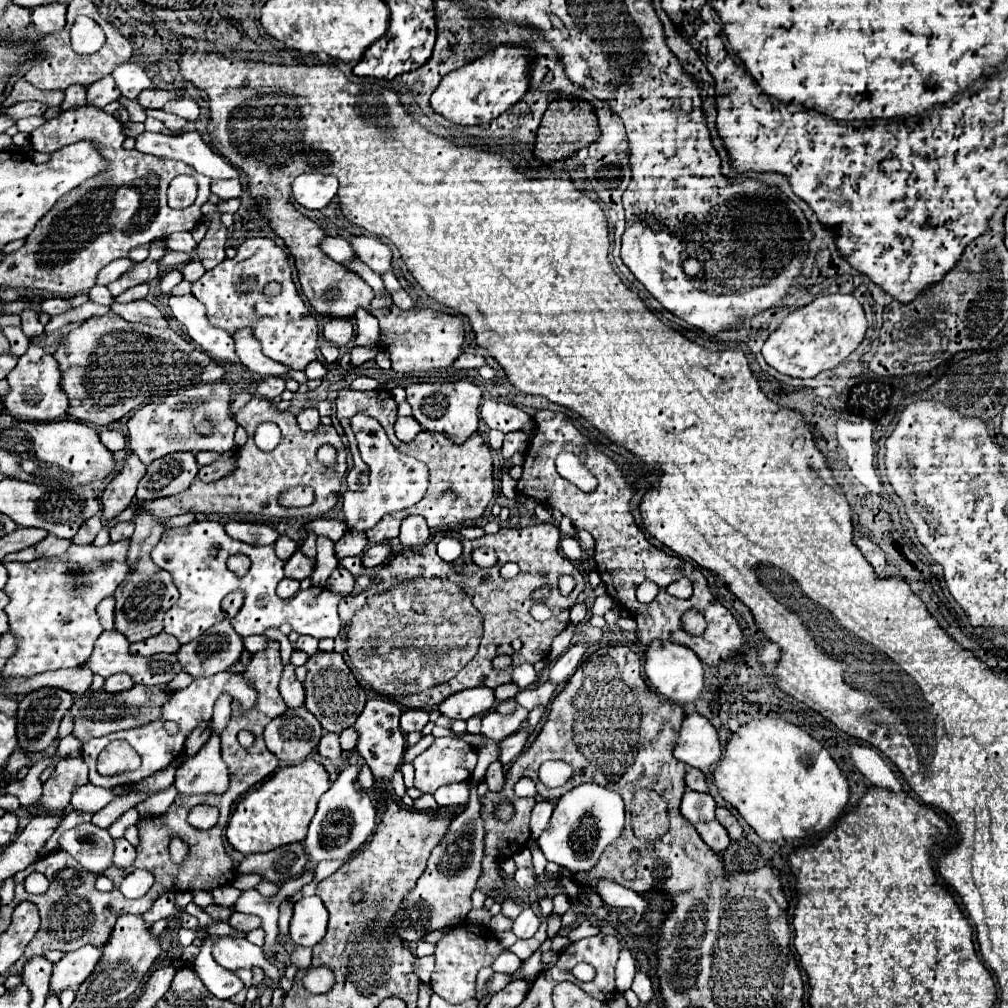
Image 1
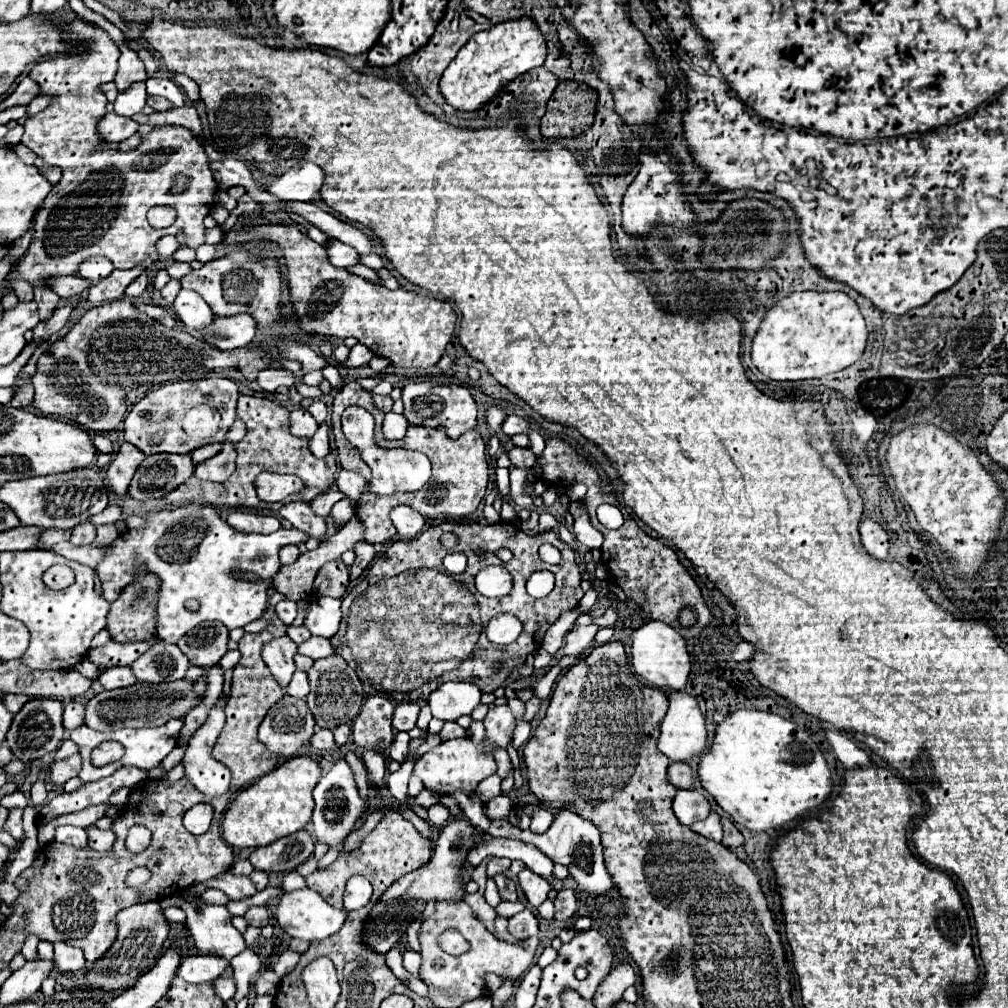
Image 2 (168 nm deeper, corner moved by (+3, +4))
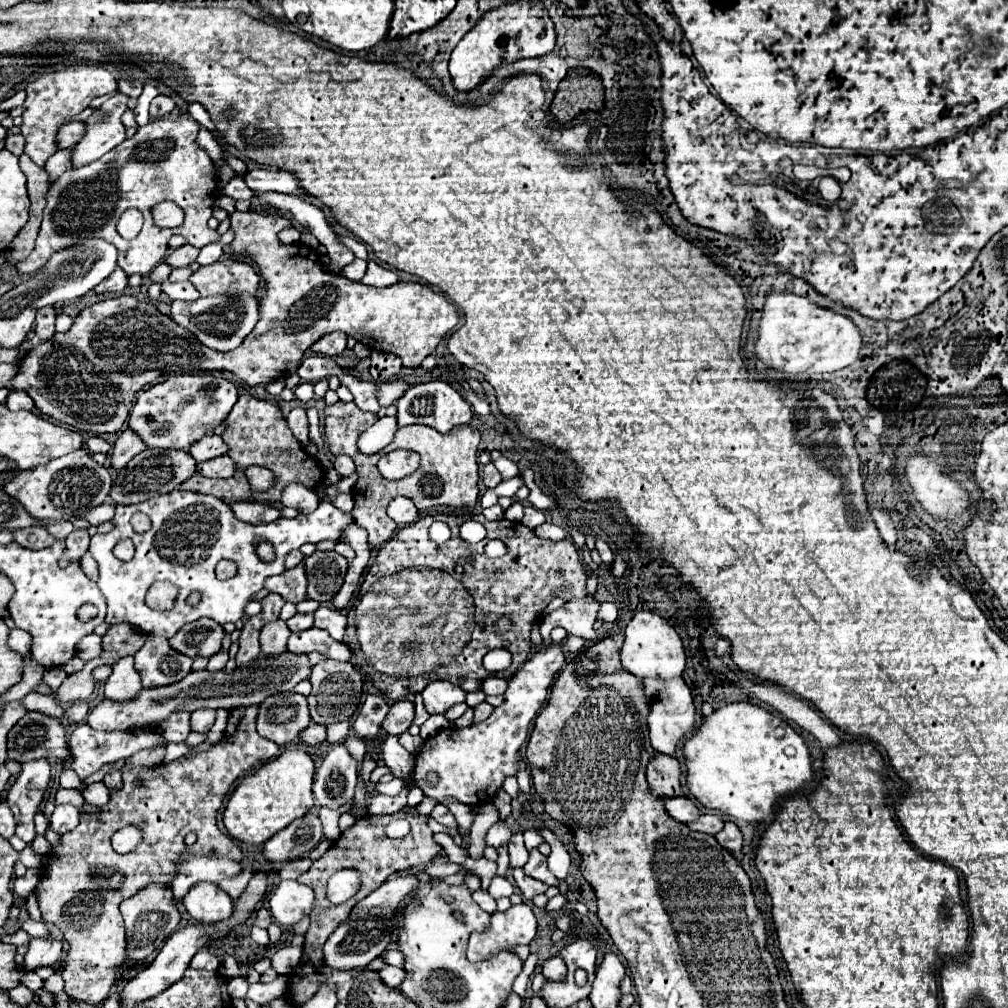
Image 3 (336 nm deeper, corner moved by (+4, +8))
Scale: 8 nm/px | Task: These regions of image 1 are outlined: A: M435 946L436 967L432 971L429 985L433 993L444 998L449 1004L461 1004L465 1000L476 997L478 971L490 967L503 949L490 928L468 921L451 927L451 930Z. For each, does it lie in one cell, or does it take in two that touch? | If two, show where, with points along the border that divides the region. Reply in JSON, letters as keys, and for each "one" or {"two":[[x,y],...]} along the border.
{"A":"one"}

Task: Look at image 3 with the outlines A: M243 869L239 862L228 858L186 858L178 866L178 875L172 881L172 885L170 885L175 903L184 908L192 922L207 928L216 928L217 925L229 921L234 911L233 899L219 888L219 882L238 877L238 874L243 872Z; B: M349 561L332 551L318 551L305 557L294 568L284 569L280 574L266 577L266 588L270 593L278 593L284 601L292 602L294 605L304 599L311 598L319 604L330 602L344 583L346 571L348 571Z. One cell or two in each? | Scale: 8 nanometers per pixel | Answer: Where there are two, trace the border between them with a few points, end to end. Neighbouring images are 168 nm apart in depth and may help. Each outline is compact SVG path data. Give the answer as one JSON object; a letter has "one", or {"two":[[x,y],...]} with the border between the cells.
{"A":{"two":[[218,883],[200,881],[194,884],[183,896],[182,905]]},"B":{"two":[[303,560],[306,579],[307,597]]}}

